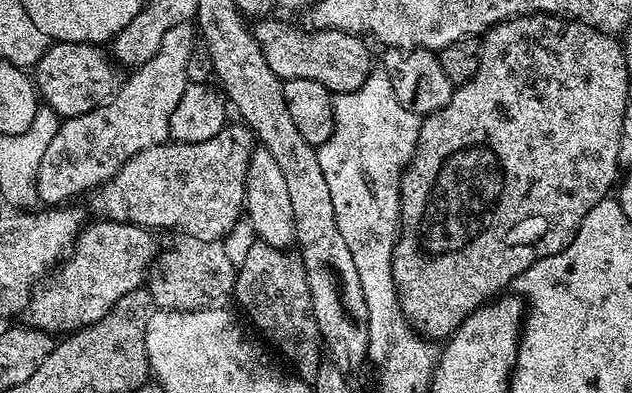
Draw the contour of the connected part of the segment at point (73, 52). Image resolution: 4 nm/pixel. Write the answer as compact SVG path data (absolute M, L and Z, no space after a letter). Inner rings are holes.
M55 42L33 68L33 81L37 93L46 105L55 110L60 119L81 116L93 108L103 106L115 97L121 85L121 77L115 71L116 63L102 45L89 42Z

